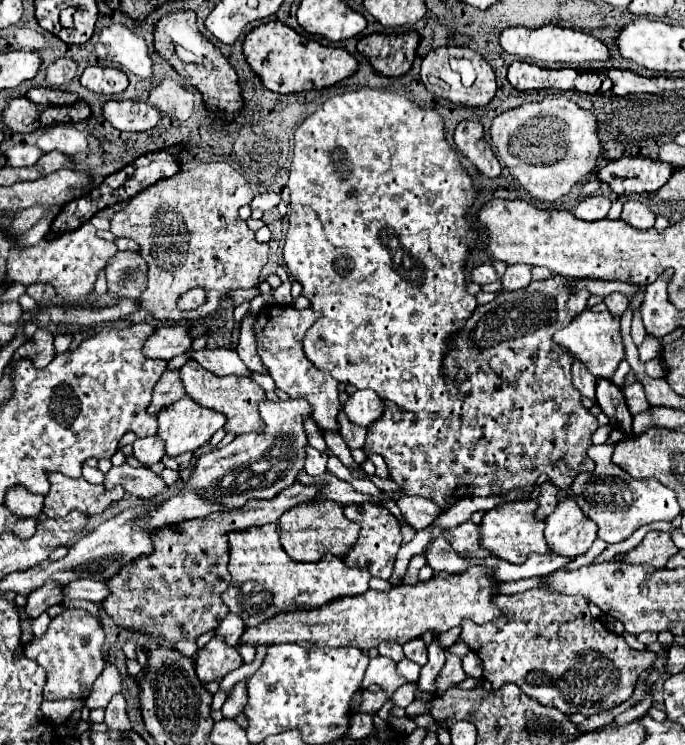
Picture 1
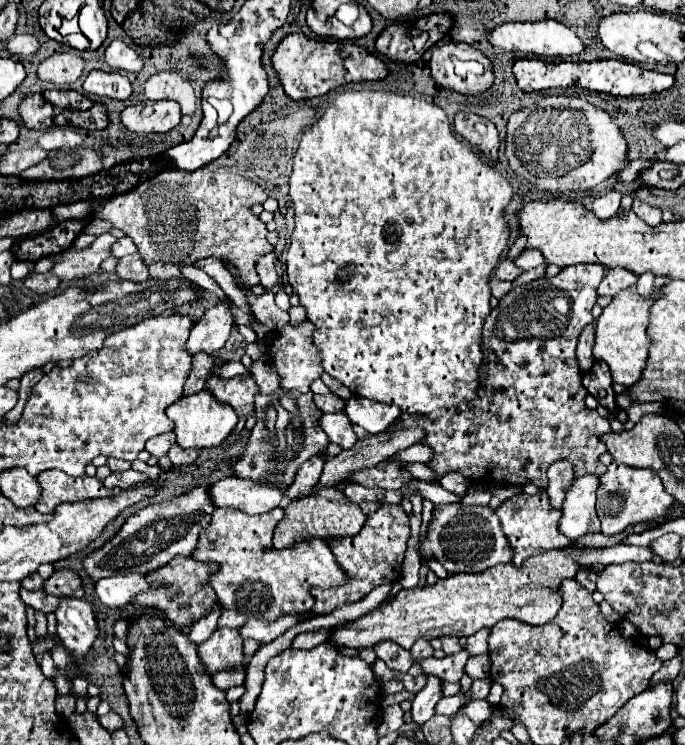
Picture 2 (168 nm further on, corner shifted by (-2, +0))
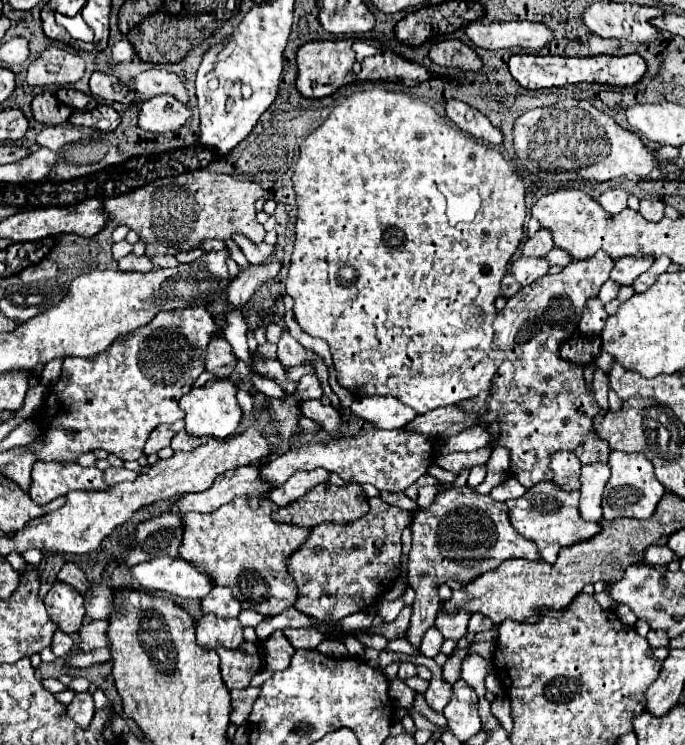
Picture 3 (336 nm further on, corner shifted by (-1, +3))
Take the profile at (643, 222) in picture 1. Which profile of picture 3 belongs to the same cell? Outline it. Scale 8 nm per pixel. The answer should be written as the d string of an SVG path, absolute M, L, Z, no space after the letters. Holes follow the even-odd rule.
M642 199L640 201L640 215L648 221L660 221L664 217L664 203L656 199Z

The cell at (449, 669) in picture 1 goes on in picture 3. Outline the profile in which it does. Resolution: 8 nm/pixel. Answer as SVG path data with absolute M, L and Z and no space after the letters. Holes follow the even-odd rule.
M440 611L436 617L436 629L442 631L446 639L462 639L470 617L470 611Z

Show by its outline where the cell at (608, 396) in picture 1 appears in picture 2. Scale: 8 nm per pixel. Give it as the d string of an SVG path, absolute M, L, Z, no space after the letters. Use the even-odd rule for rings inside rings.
M593 364L591 372L587 372L587 376L583 376L583 386L587 388L587 392L593 394L601 406L607 406L617 416L619 422L625 424L627 422L627 412L617 408L615 392L613 392L611 384L613 384L613 380L611 380L607 364Z

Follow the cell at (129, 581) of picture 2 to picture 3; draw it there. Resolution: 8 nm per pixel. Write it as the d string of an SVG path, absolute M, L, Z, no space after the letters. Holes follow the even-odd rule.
M156 557L134 565L130 573L146 591L164 591L188 599L204 599L216 587L208 573L180 557Z

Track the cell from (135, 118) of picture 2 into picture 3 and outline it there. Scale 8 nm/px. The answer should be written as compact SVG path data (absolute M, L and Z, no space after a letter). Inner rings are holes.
M158 95L142 103L138 125L144 131L166 133L166 131L180 129L190 117L192 117L192 111L184 103L180 103L170 95Z

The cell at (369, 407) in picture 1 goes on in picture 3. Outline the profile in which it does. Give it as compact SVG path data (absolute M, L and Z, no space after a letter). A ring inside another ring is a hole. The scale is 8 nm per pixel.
M362 397L354 399L352 413L374 423L378 429L400 429L418 413L394 397Z

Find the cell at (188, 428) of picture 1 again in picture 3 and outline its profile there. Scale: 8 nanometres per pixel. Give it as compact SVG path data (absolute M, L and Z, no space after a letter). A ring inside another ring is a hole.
M210 379L204 387L192 389L180 401L180 407L186 411L186 419L184 419L186 431L196 437L210 435L210 437L218 437L218 439L226 439L226 437L234 435L234 431L242 419L242 411L236 401L236 393L238 393L238 387L230 379Z

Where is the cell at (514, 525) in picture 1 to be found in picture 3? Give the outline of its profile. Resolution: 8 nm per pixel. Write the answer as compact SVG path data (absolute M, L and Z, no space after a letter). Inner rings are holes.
M550 481L550 483L534 485L518 499L508 499L506 505L510 509L510 521L512 521L514 529L538 545L540 559L554 565L562 547L570 547L570 545L588 541L602 531L600 523L590 523L580 517L578 501L580 501L580 491L566 493L556 483Z

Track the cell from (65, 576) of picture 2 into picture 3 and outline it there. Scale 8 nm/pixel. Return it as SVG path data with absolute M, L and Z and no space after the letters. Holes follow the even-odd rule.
M66 563L58 573L58 581L72 585L80 595L86 595L88 589L90 589L90 583L88 583L86 575L82 573L82 569L76 563Z

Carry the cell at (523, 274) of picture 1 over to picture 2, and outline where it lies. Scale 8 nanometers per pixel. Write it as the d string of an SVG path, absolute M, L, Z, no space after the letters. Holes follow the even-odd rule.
M531 248L531 250L527 250L527 252L521 252L517 258L515 258L515 264L523 270L523 272L527 272L527 270L531 270L531 268L537 268L539 264L543 264L545 260L543 260L543 254L539 252L539 250L535 250L535 248Z

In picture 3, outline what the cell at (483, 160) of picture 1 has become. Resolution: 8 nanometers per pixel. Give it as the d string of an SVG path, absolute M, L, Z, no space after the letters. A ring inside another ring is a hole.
M448 99L446 101L446 115L466 133L470 133L476 139L488 141L488 143L502 143L502 133L488 121L486 115L482 115L478 109L456 101L456 99Z

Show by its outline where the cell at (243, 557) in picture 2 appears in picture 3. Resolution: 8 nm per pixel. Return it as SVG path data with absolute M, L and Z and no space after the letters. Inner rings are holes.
M246 497L222 505L212 513L180 513L184 537L180 545L180 557L202 565L218 585L232 589L234 597L242 603L242 609L254 609L262 615L278 615L286 607L294 605L296 585L286 573L286 561L302 541L308 537L306 527L276 523L272 513L276 505L270 499L260 501L258 509L252 509Z

